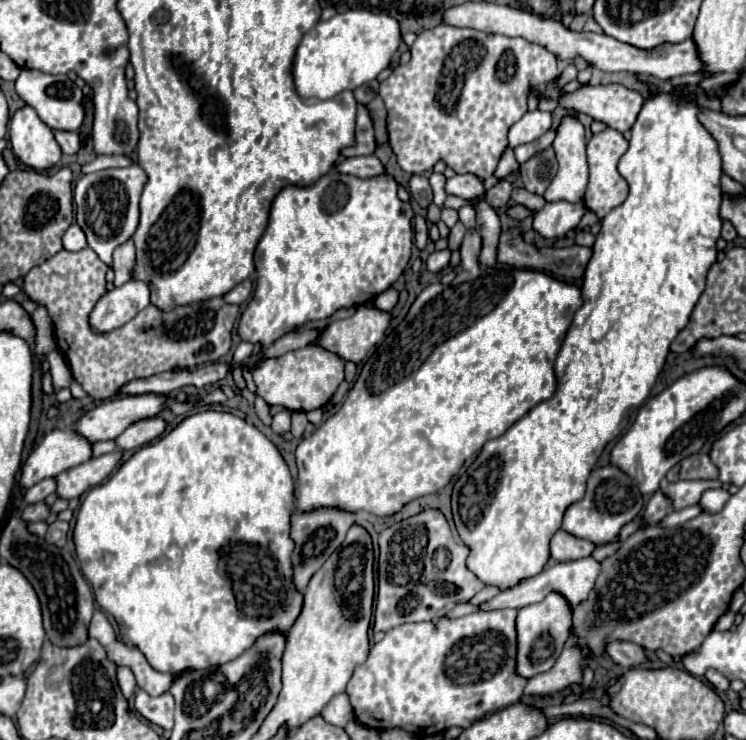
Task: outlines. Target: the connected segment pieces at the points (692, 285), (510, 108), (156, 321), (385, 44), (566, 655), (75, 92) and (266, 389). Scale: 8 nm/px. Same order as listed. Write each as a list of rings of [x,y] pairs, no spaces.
[[[683,85],[675,87],[671,93],[657,93],[657,95],[649,95],[643,101],[643,107],[637,115],[637,121],[631,129],[631,141],[629,141],[629,151],[621,157],[619,161],[619,173],[627,179],[629,183],[629,197],[625,199],[625,203],[621,203],[619,207],[615,207],[603,221],[601,221],[601,233],[597,235],[597,241],[593,245],[593,257],[587,265],[585,277],[583,277],[583,285],[581,285],[581,297],[583,297],[583,305],[579,307],[579,311],[573,317],[573,323],[567,331],[567,337],[559,349],[557,361],[555,361],[555,377],[557,377],[557,391],[553,393],[551,399],[541,401],[539,405],[535,405],[531,411],[527,411],[517,423],[513,423],[501,437],[491,439],[485,443],[483,451],[479,453],[479,457],[473,461],[473,465],[465,471],[463,477],[457,479],[455,487],[453,487],[453,519],[455,519],[455,527],[459,531],[459,537],[463,539],[463,543],[469,547],[469,557],[467,557],[467,569],[471,573],[475,573],[485,585],[493,585],[499,591],[511,589],[515,585],[519,585],[521,581],[527,581],[535,575],[539,575],[543,571],[543,567],[549,561],[549,541],[551,537],[559,531],[561,527],[561,519],[565,509],[573,503],[579,501],[585,495],[585,481],[593,469],[593,465],[599,459],[599,453],[603,451],[603,447],[615,439],[621,429],[627,425],[627,415],[635,409],[639,409],[643,405],[643,401],[649,397],[651,387],[655,385],[655,379],[659,375],[659,371],[665,365],[665,357],[669,353],[669,345],[671,341],[677,337],[677,333],[687,325],[689,315],[695,307],[695,303],[699,301],[703,289],[705,289],[705,277],[709,267],[713,265],[715,257],[717,257],[717,249],[715,249],[715,241],[721,235],[721,217],[719,217],[719,207],[721,207],[721,157],[717,153],[717,143],[711,137],[711,133],[699,123],[697,119],[699,113],[699,105],[697,105],[697,97],[693,93],[687,93]]]
[[[443,23],[423,31],[411,45],[411,59],[405,65],[399,65],[381,83],[379,91],[387,107],[389,145],[399,167],[407,173],[419,175],[433,169],[437,161],[443,161],[455,173],[473,173],[481,179],[485,189],[495,187],[499,183],[495,167],[501,153],[507,149],[509,127],[527,111],[529,93],[537,85],[553,81],[557,75],[557,59],[553,53],[519,37],[511,39],[505,35],[483,35],[479,43],[479,31],[457,29]]]
[[[89,247],[77,253],[63,249],[33,267],[23,281],[23,291],[29,299],[43,305],[53,325],[61,327],[61,349],[71,349],[73,379],[93,399],[115,399],[121,387],[133,379],[147,379],[163,371],[195,371],[201,365],[215,363],[231,349],[231,331],[239,317],[239,307],[225,303],[223,297],[211,297],[167,311],[167,327],[161,315],[165,311],[149,305],[125,325],[109,333],[95,333],[89,325],[89,313],[101,295],[107,293],[107,269],[109,267]]]
[[[351,9],[327,21],[319,21],[313,31],[305,33],[297,49],[293,63],[295,87],[303,99],[331,99],[345,89],[353,91],[355,87],[373,81],[389,67],[399,43],[399,21],[385,13]]]
[[[571,635],[559,661],[555,662],[552,669],[529,679],[525,687],[525,695],[551,695],[566,689],[573,683],[582,682],[581,651],[575,643],[577,639]]]
[[[23,69],[15,81],[19,97],[31,105],[39,119],[53,131],[79,131],[83,125],[83,93],[67,75],[49,75],[35,69]]]
[[[309,345],[305,349],[289,351],[281,357],[269,357],[255,363],[253,369],[253,381],[257,387],[257,395],[261,395],[267,405],[281,405],[293,411],[311,411],[323,407],[331,395],[337,391],[339,383],[343,381],[343,369],[345,361],[325,351],[319,345]]]

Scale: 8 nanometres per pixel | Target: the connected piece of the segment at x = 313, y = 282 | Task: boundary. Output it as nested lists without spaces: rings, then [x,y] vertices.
[[[331,171],[331,173],[323,175],[319,181],[315,181],[309,187],[293,187],[293,185],[289,185],[289,187],[281,189],[281,193],[273,201],[269,225],[267,225],[267,229],[265,229],[265,233],[259,239],[259,245],[255,249],[257,287],[255,287],[253,299],[249,301],[247,309],[241,313],[241,319],[239,319],[237,333],[239,333],[241,341],[249,341],[253,345],[255,343],[261,343],[261,351],[265,351],[279,337],[287,335],[289,331],[293,331],[293,329],[297,329],[297,327],[301,327],[305,323],[329,319],[337,309],[363,305],[363,303],[375,299],[377,295],[381,295],[383,291],[387,291],[399,279],[399,275],[405,271],[405,267],[407,267],[407,263],[411,259],[411,249],[413,249],[413,227],[411,227],[411,219],[413,219],[413,209],[411,209],[409,203],[403,203],[397,197],[397,183],[389,175],[385,175],[385,177],[373,177],[373,179],[359,179],[359,177],[351,177],[351,175],[343,175],[343,173]]]

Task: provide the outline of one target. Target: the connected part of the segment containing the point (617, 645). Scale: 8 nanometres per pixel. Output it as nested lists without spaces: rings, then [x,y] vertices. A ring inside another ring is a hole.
[[[613,641],[613,643],[609,643],[607,653],[617,665],[627,667],[627,669],[637,667],[637,665],[647,661],[647,655],[645,655],[643,647],[639,647],[635,643],[629,643],[629,641]]]

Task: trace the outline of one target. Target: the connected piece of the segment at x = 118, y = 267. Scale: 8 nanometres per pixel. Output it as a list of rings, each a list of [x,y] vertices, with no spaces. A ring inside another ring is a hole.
[[[127,239],[123,245],[119,245],[113,251],[113,265],[111,269],[115,271],[115,285],[123,285],[133,277],[135,269],[135,245],[133,239]]]

